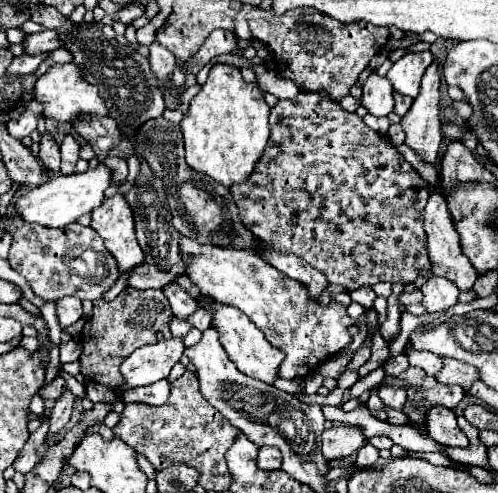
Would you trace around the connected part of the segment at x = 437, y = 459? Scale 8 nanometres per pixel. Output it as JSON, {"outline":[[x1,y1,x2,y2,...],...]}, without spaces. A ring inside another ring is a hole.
{"outline":[[411,452,411,456,416,457,416,458,425,459,428,462,430,462,431,464,434,464,434,465,448,466,448,467,451,467,451,468,456,468,458,470,468,472,462,466,451,464,450,460,439,452,435,452,435,453]]}

